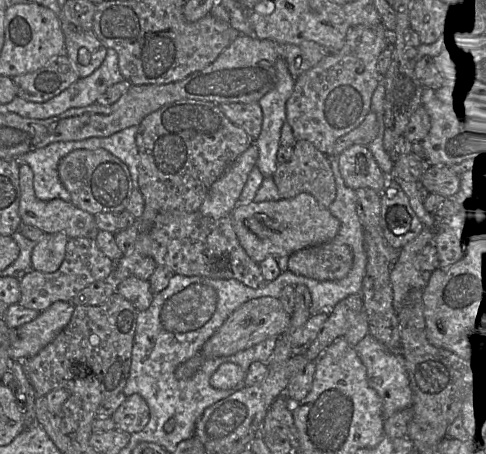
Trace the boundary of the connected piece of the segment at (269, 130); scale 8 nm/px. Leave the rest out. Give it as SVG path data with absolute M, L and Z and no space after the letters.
M283 58L275 62L275 73L274 88L258 101L262 109L263 120L260 134L253 141L259 151L256 165L264 177L273 176L277 169L276 157L281 146L281 128L286 122L286 103L293 92L296 81Z

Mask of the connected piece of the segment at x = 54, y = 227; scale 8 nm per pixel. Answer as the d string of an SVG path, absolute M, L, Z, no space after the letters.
M19 162L19 186L19 215L23 225L31 225L39 228L45 234L63 232L69 238L96 238L99 229L96 225L94 215L77 208L71 202L65 202L61 199L39 200L34 193L33 172L27 164L22 162Z

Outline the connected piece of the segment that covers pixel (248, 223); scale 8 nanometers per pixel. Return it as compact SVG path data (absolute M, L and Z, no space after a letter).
M309 193L277 201L238 203L230 216L241 246L258 264L268 256L288 257L298 250L328 243L334 240L340 227L339 220L329 209L322 207Z

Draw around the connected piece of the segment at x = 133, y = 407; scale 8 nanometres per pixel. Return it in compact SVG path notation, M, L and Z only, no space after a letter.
M138 393L126 397L125 401L111 415L116 430L134 433L141 431L150 419L146 400Z

